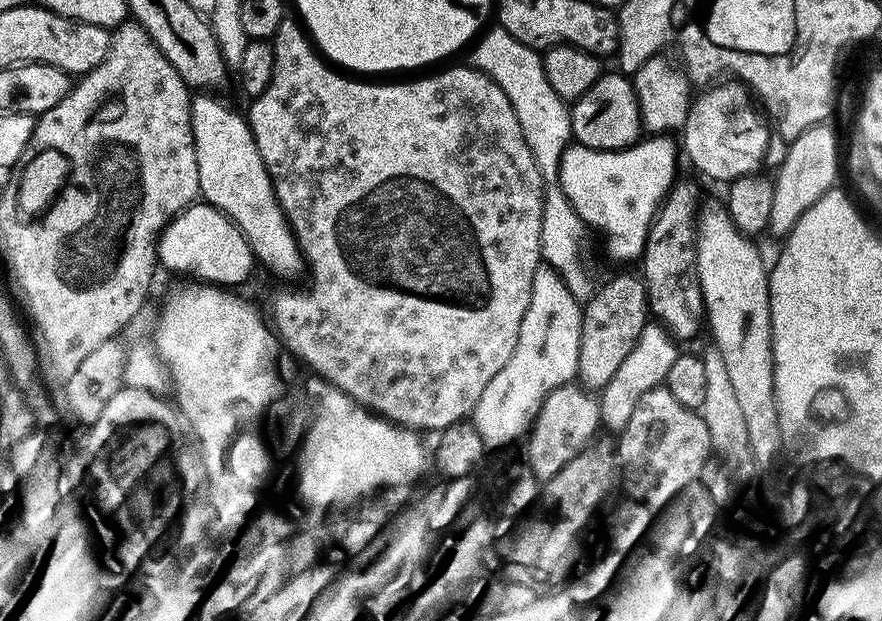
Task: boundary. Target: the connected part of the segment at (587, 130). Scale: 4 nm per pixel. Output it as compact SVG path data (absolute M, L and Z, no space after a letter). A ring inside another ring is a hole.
M605 71L601 74L594 82L594 86L590 86L590 90L586 90L586 94L582 94L582 98L571 105L570 111L575 143L587 148L599 148L602 152L615 152L622 148L631 148L641 139L642 125L640 123L640 107L636 101L636 89L633 88L631 79L619 71Z

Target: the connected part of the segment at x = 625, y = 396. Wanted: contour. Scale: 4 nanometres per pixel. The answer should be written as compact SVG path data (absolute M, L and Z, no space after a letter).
M649 322L645 324L642 334L638 334L638 342L634 350L618 366L618 374L614 374L609 384L599 393L600 423L612 434L618 434L630 422L630 414L634 414L634 406L638 406L638 398L646 394L646 390L661 387L665 383L665 376L670 366L673 365L678 355L678 344L669 334L668 330L659 323Z

